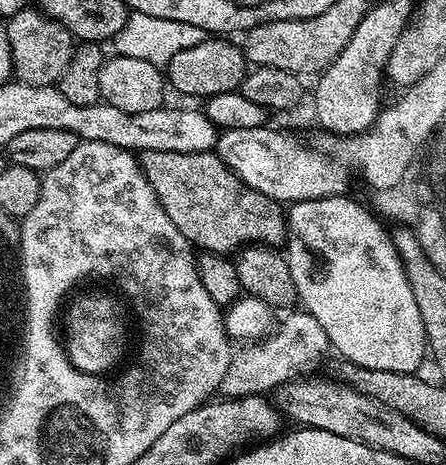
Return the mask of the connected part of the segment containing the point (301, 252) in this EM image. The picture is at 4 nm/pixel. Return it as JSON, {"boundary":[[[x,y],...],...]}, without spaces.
{"boundary":[[[341,194],[290,203],[286,211],[285,257],[293,276],[295,297],[301,306],[303,302],[302,309],[325,328],[330,349],[348,358],[346,361],[350,365],[377,368],[381,372],[415,374],[423,357],[426,359],[429,354],[425,324],[417,300],[413,300],[413,288],[409,288],[405,268],[391,243],[391,234],[368,210],[354,202],[351,196]]]}

